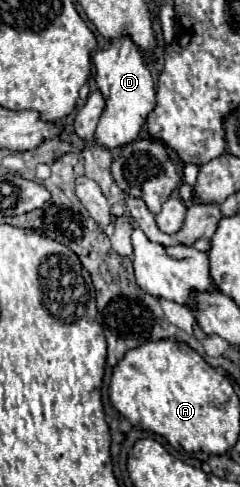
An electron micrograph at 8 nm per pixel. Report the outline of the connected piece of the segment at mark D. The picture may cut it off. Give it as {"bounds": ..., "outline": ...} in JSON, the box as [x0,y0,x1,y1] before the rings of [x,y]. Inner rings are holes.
{"bounds":[92,38,156,150],"outline":[[[128,38],[114,40],[108,50],[98,50],[92,62],[96,66],[96,86],[106,100],[106,110],[100,118],[94,138],[104,148],[114,150],[138,138],[146,116],[156,106],[156,90],[142,52]]]}

